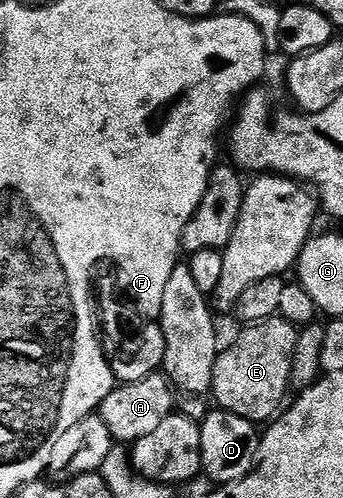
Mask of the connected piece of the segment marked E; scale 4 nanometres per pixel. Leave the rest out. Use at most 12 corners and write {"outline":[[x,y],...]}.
{"outline":[[247,326],[214,366],[212,399],[273,420],[292,387],[299,328]]}

